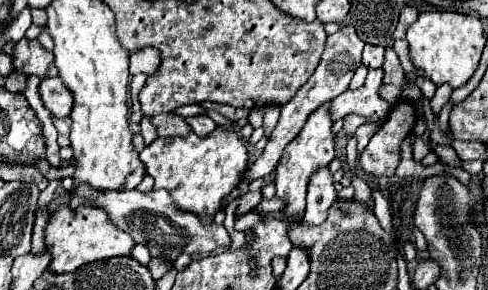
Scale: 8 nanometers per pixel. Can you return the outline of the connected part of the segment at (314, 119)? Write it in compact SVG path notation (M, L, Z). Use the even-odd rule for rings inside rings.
M327 103L321 105L317 111L313 111L313 115L309 115L305 127L301 129L301 133L285 147L283 157L277 163L275 169L275 187L277 187L277 199L281 199L285 203L283 207L283 215L285 219L293 217L293 223L301 223L303 213L305 213L305 197L307 197L307 185L313 173L317 173L321 167L327 167L335 153L333 153L333 133L331 133L331 119L329 119L329 111L327 111Z

